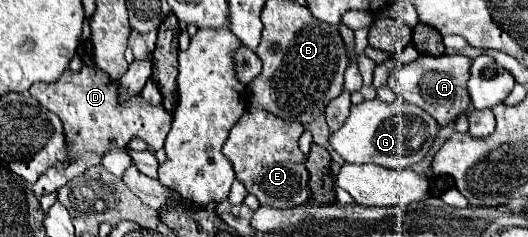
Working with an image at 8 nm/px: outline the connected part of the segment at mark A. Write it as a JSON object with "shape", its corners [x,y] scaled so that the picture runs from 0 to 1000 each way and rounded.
{"shape":[[[877,228],[794,236],[778,270],[756,270],[752,287],[744,287],[733,346],[759,422],[790,439],[794,456],[813,473],[835,532],[843,532],[854,506],[862,506],[869,481],[877,481],[892,439],[884,405],[884,363],[881,363],[888,321],[888,278],[892,278],[892,245]]]}

